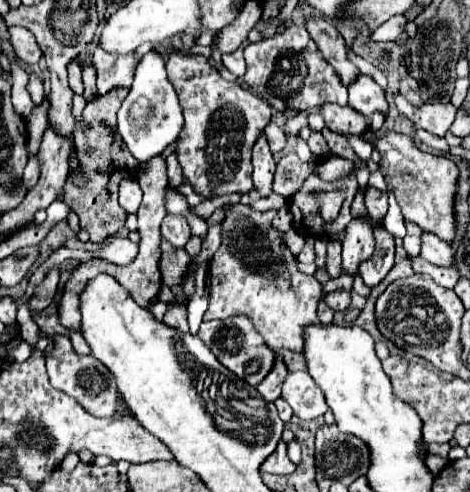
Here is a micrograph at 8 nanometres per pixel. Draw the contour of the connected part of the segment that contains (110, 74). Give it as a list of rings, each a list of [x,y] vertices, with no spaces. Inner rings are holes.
[[[97,47],[93,53],[93,65],[97,69],[97,91],[99,95],[105,95],[113,87],[131,87],[137,57],[135,53],[107,55],[107,51]]]

